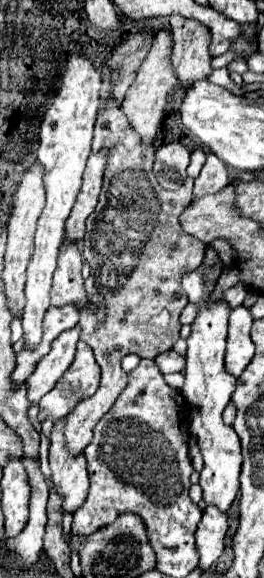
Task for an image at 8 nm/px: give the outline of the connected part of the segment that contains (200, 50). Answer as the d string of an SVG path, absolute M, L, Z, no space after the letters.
M171 16L169 26L173 32L173 52L171 64L179 80L179 88L193 86L201 78L209 78L211 74L211 56L209 56L209 40L211 34L205 26L195 20L185 20L181 16Z

